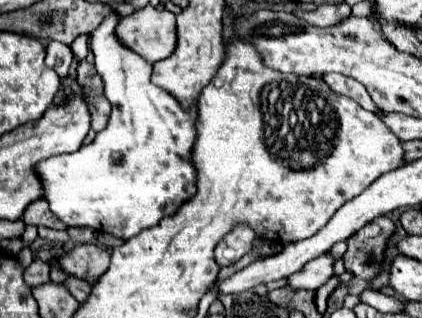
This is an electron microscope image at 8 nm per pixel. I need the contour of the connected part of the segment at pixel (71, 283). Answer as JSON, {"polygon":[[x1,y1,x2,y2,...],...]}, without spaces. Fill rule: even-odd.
{"polygon":[[66,274,66,278,64,278,62,284,68,288,68,292,70,292,78,302,82,302,82,300,90,294,90,288,92,288,88,282,84,282,84,280,80,280,80,278,72,276,72,274]]}

